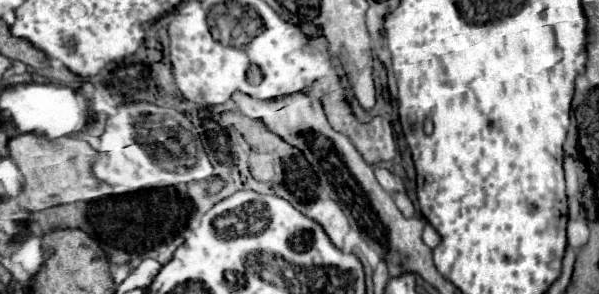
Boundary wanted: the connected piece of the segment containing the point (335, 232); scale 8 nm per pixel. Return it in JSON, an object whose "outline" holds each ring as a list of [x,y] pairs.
{"outline":[[[317,200],[313,202],[311,210],[307,212],[311,220],[321,224],[325,234],[329,236],[331,244],[335,248],[343,248],[343,238],[349,232],[349,222],[343,214],[343,210],[333,200]]]}

